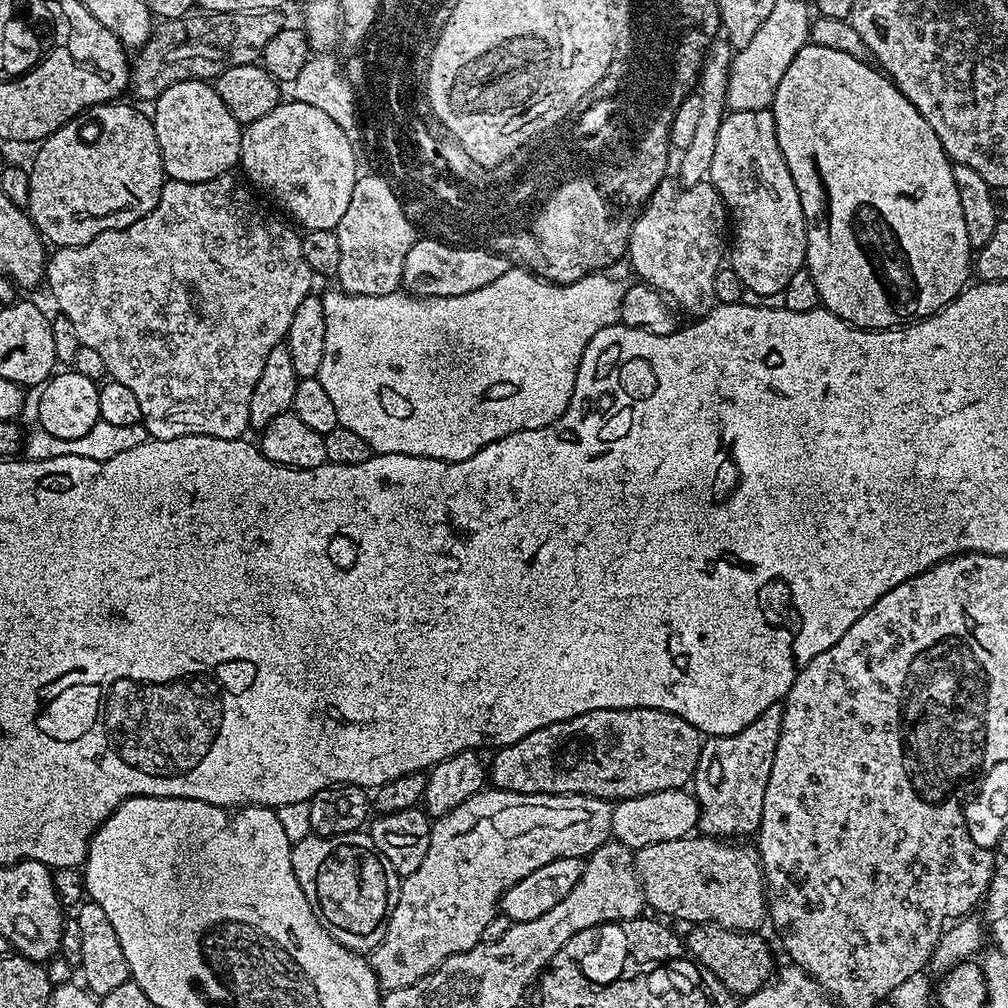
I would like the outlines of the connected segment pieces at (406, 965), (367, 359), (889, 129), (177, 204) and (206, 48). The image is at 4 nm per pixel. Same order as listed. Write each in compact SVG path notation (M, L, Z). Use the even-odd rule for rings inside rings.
M485 790L466 798L466 802L462 802L462 806L450 810L450 814L439 817L433 823L430 850L426 850L426 858L422 858L422 866L418 866L418 870L414 870L414 874L403 877L398 906L392 908L392 915L388 917L388 929L382 942L370 954L370 963L376 979L380 982L381 989L391 990L410 986L434 971L446 958L475 948L483 941L483 931L486 930L486 926L498 915L500 897L506 890L510 890L510 886L514 886L514 882L522 882L522 878L526 878L526 874L534 874L534 870L542 870L542 866L554 862L554 858L587 858L592 855L594 850L598 850L602 845L608 843L612 836L612 810L613 805L609 801L597 796L551 796L550 794L518 794L517 792Z
M512 266L506 274L502 274L502 278L490 282L490 286L482 286L482 290L470 290L470 294L457 296L413 296L404 290L381 296L352 296L343 290L323 293L326 354L322 354L318 379L326 389L327 396L334 402L340 426L364 438L373 453L425 456L435 460L449 460L451 464L465 460L478 454L478 450L490 446L490 442L498 442L510 434L553 427L560 415L567 410L574 394L578 366L582 362L582 354L586 350L588 340L594 338L594 334L602 330L605 324L613 323L614 318L620 315L620 299L624 296L626 284L625 281L615 280L608 275L612 274L583 276L573 284L550 284L519 266Z
M809 42L790 62L786 74L782 74L782 82L778 82L778 90L772 99L770 111L774 118L778 146L786 158L786 166L794 178L794 186L802 202L804 222L808 225L806 267L808 273L814 278L814 286L818 286L820 303L823 307L854 328L883 330L925 320L927 316L940 312L955 296L969 287L970 277L974 272L974 249L970 239L967 238L962 205L959 202L958 189L952 174L953 163L944 153L938 134L930 130L926 118L918 114L914 105L896 89L896 85L884 75L883 71L877 70L871 63L859 61L840 50L826 49L825 46Z
M225 174L206 182L165 179L162 194L150 214L138 218L138 222L125 228L98 234L98 237L82 246L56 248L45 263L45 281L50 286L48 288L55 305L60 306L59 311L74 325L80 344L94 346L94 350L98 350L102 362L106 362L108 376L122 382L122 386L128 387L134 393L134 398L138 398L142 406L144 429L153 440L183 436L241 439L249 431L250 394L254 394L254 386L258 386L266 354L270 354L274 346L285 343L290 322L294 319L294 310L298 310L302 298L313 291L314 275L303 256L301 233L291 223L283 224L278 217L271 216L252 197L253 189L243 188L234 177Z
M275 8L238 10L237 12L202 12L169 20L157 27L151 40L135 53L130 64L130 92L140 100L155 102L178 80L195 78L215 81L226 66L254 64L274 34L286 26L285 13Z

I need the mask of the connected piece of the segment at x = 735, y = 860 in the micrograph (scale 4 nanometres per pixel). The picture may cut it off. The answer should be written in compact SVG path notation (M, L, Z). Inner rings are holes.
M689 834L681 840L654 842L650 846L635 849L636 874L644 891L645 905L661 917L673 916L685 920L688 926L716 924L730 931L755 933L766 924L768 901L764 886L764 871L760 854L755 847L748 848L744 842L729 842L724 838Z

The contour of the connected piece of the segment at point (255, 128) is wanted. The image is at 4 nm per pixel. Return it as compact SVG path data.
M292 98L281 102L269 119L243 129L239 167L257 189L273 196L301 229L330 231L342 222L358 179L352 139L329 115Z

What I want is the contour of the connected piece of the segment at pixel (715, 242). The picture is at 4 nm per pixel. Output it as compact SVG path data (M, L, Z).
M666 178L657 186L652 197L648 199L648 203L644 205L644 209L642 209L639 216L636 217L636 221L632 223L632 233L628 235L626 260L627 263L632 263L633 270L640 275L637 277L639 277L643 283L648 284L651 288L657 288L660 292L663 292L665 297L667 297L667 299L671 301L671 303L675 305L681 313L683 313L682 311L689 312L689 314L692 315L692 318L699 318L704 316L707 312L711 312L717 305L714 292L714 278L726 260L726 236L724 240L723 232L726 232L726 209L724 207L723 200L721 200L719 194L716 193L716 187L714 187L711 182L694 184L689 188L686 188L676 182L671 184L671 179Z

